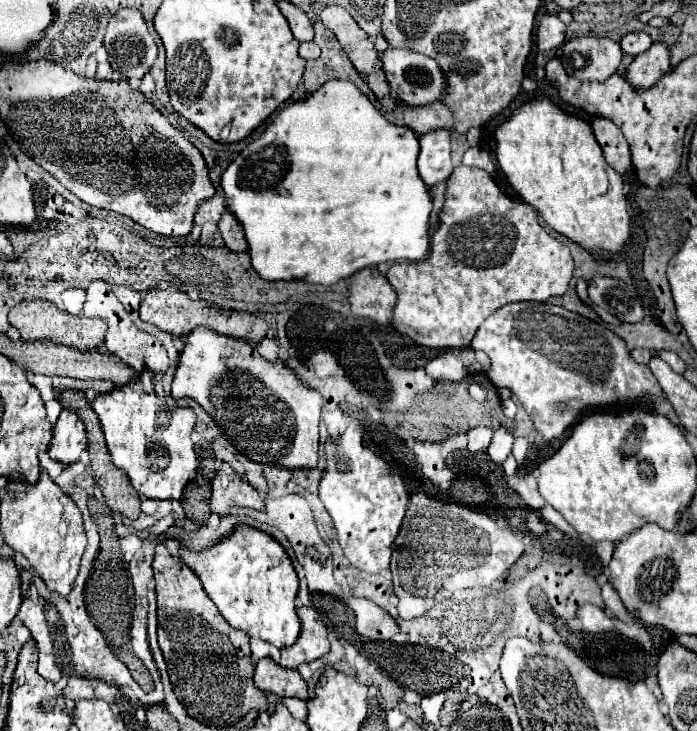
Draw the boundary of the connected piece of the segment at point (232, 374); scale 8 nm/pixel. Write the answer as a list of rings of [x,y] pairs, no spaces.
[[[196,327],[178,359],[172,397],[192,397],[246,457],[284,467],[314,467],[318,461],[318,421],[322,395],[304,385],[284,363],[266,361],[252,343]]]

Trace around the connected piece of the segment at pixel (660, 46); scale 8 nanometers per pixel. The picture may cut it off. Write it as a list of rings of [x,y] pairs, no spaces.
[[[656,41],[648,51],[634,57],[634,61],[626,71],[626,79],[632,83],[632,87],[648,89],[668,71],[670,71],[670,49],[664,41]]]

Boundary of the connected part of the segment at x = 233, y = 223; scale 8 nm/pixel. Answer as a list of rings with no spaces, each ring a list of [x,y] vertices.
[[[226,209],[220,219],[220,233],[226,241],[226,247],[232,251],[248,251],[248,241],[244,239],[244,229],[240,227],[240,221]]]

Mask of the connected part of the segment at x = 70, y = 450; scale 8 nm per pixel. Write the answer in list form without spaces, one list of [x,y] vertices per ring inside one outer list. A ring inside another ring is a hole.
[[[64,409],[54,425],[48,455],[60,463],[74,463],[80,459],[82,451],[86,451],[84,423],[74,411]]]

